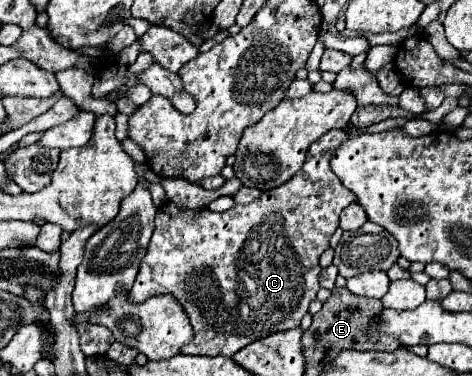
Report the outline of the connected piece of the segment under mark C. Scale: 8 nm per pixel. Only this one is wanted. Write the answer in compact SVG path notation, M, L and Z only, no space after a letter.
M333 130L321 136L309 152L307 160L289 182L263 192L257 200L245 206L233 206L227 212L211 212L207 208L185 210L175 204L163 204L155 216L155 232L147 246L147 254L139 266L139 274L131 288L131 300L143 302L153 294L173 294L185 308L193 326L193 342L185 344L181 354L195 356L233 356L247 344L265 338L273 332L297 328L309 312L309 302L319 290L319 256L329 248L329 238L337 230L339 212L355 202L355 196L333 176L329 156L333 148L347 140L343 130Z

